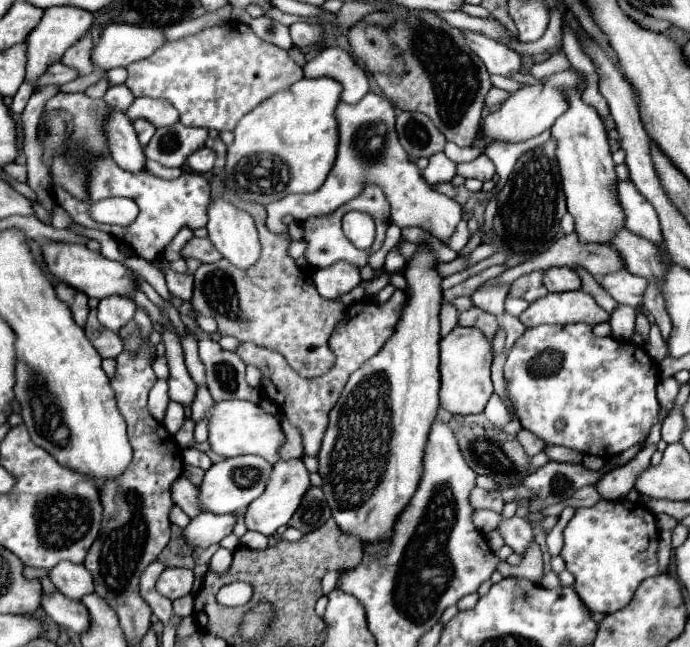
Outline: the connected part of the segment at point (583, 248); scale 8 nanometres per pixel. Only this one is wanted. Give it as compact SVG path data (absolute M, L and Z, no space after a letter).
M570 233L570 235L562 235L562 237L554 239L554 243L550 243L546 249L542 249L542 253L536 253L528 261L524 261L524 263L520 263L516 267L506 269L500 277L490 279L488 283L492 283L492 285L502 285L502 283L510 285L520 275L526 275L526 273L532 273L532 271L538 271L538 269L548 269L548 267L564 267L564 265L568 265L568 267L570 265L580 265L586 271L590 271L596 279L600 279L602 275L608 275L608 273L614 273L614 271L622 271L624 269L622 257L620 257L618 249L614 249L612 245L582 245L578 241L578 235L576 233Z

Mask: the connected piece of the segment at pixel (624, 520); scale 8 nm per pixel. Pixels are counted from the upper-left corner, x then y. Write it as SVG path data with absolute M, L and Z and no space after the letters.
M600 499L592 507L582 507L576 509L576 515L570 519L570 523L564 529L564 549L562 549L562 559L566 561L566 569L574 575L574 589L580 595L582 603L592 611L592 613L614 613L622 607L626 607L636 591L636 587L648 579L658 575L658 559L656 559L656 549L658 549L658 539L660 531L656 525L654 513L650 513L644 503L636 505L628 499L620 501L606 501Z

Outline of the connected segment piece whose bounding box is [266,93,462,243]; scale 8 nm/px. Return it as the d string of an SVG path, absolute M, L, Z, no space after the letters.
M368 93L354 105L340 103L336 109L336 117L338 117L340 145L338 145L336 163L328 179L314 193L286 195L270 203L266 207L268 211L266 225L270 227L270 231L284 233L280 231L284 215L292 215L296 221L304 221L306 217L312 217L312 215L328 215L340 205L344 205L346 201L354 199L360 193L364 183L376 183L376 185L382 185L386 199L390 201L390 207L392 207L390 219L398 227L416 225L424 231L430 231L434 237L446 243L462 219L462 209L454 199L430 189L430 185L420 177L420 169L412 161L408 161L406 151L402 149L394 129L394 119L396 119L394 105L382 95Z

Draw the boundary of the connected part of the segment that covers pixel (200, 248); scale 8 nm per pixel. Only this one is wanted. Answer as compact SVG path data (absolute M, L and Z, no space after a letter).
M190 239L184 249L182 249L182 257L194 257L200 263L214 263L218 259L222 259L222 255L214 249L214 245L210 245L210 239Z

